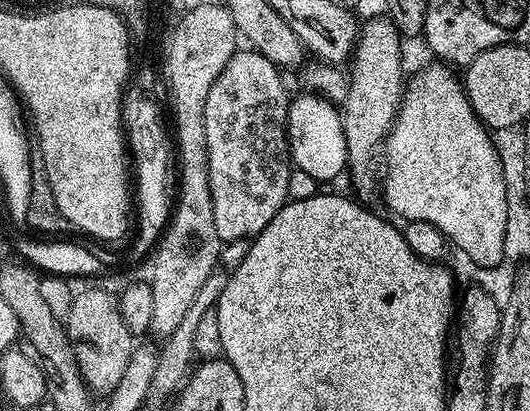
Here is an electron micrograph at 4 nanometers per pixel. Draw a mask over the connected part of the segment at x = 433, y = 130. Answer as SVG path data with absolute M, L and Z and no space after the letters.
M434 62L431 68L422 68L414 77L407 79L404 84L402 103L398 106L398 117L386 135L384 145L384 175L380 185L381 199L386 199L386 204L398 216L403 216L403 221L409 222L419 220L428 222L433 228L437 228L447 241L450 240L475 264L478 268L494 268L498 263L505 261L504 236L505 226L508 223L508 201L505 197L504 170L501 169L500 154L497 153L497 146L493 142L491 133L480 117L474 113L472 106L466 97L466 89L463 81L454 77L455 69L442 62Z

